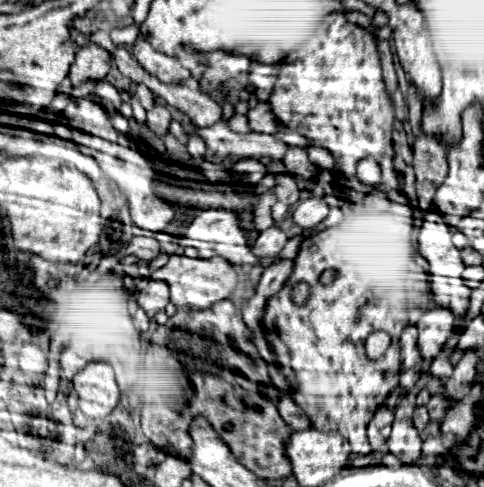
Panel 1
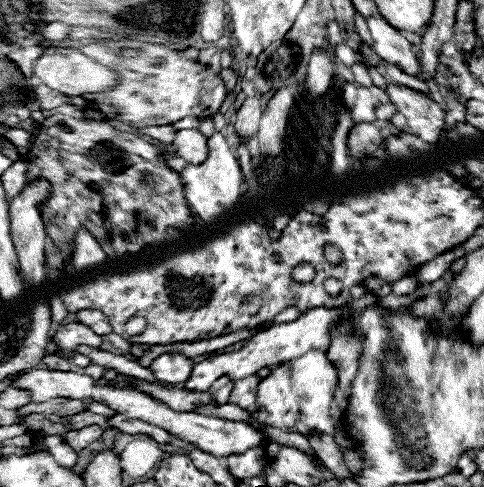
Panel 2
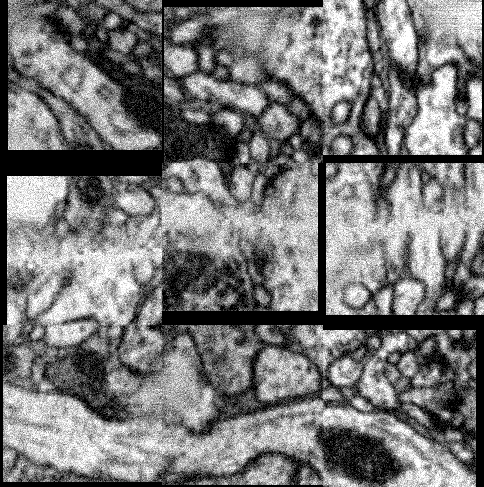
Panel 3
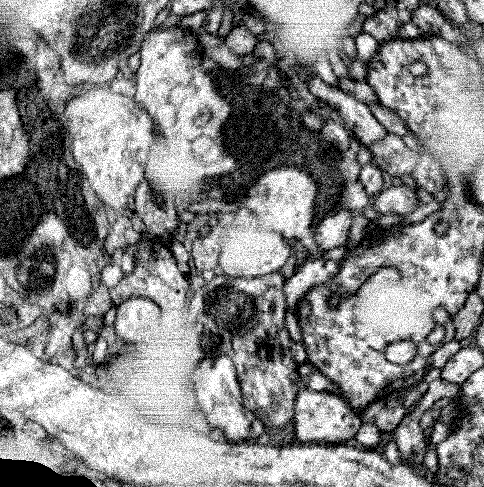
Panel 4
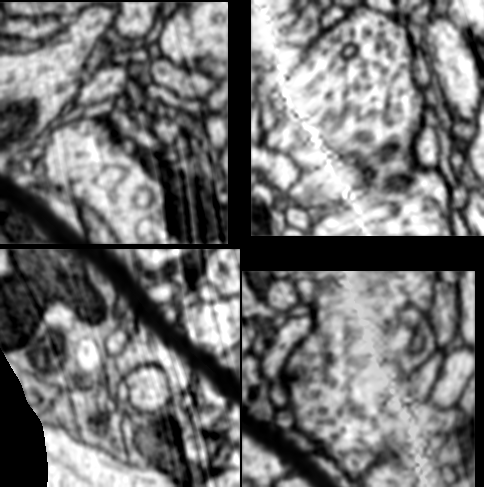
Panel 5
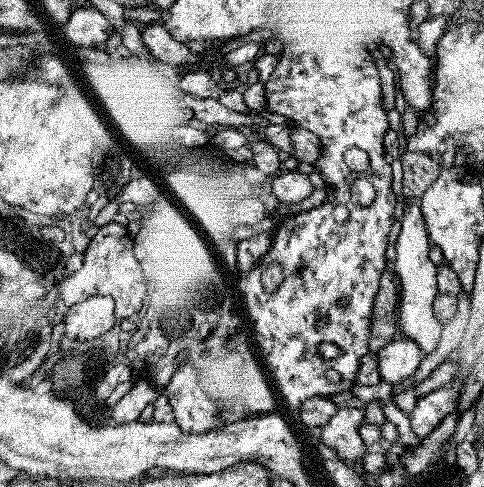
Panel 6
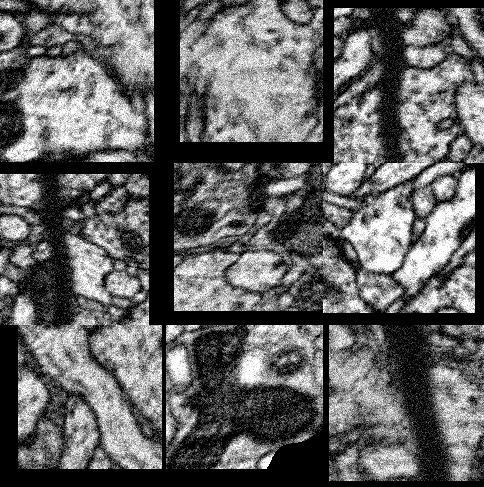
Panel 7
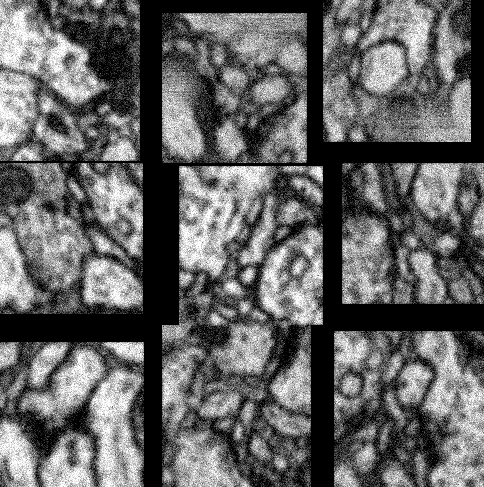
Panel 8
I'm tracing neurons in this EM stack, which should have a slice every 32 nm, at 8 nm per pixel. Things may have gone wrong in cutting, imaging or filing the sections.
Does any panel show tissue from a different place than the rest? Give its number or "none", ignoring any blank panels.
none

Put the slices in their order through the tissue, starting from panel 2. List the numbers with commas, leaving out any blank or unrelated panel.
2, 7, 6, 1, 3, 5, 4, 8

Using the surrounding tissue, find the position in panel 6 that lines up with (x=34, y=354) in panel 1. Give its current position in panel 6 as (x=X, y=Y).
(x=36, y=284)

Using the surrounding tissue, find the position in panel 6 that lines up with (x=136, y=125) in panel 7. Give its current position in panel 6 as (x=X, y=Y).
(x=178, y=29)

